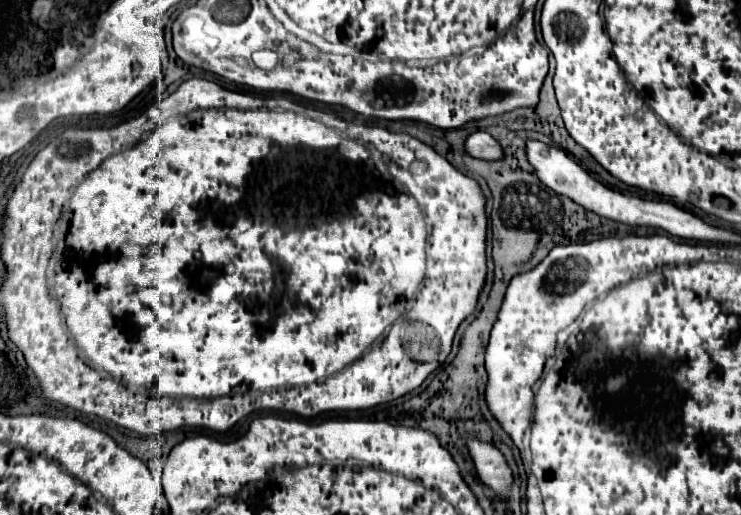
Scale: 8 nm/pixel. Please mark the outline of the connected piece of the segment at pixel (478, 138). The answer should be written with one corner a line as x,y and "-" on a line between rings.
476,132
468,136
466,150
470,156
482,158
482,160
502,160
504,158
504,150
500,142
494,140
488,132

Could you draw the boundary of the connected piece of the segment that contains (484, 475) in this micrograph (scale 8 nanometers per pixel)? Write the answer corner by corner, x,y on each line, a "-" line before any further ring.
468,438
468,450
474,458
480,480
498,494
504,494
512,484
512,472
500,450
490,442
480,442
476,438

